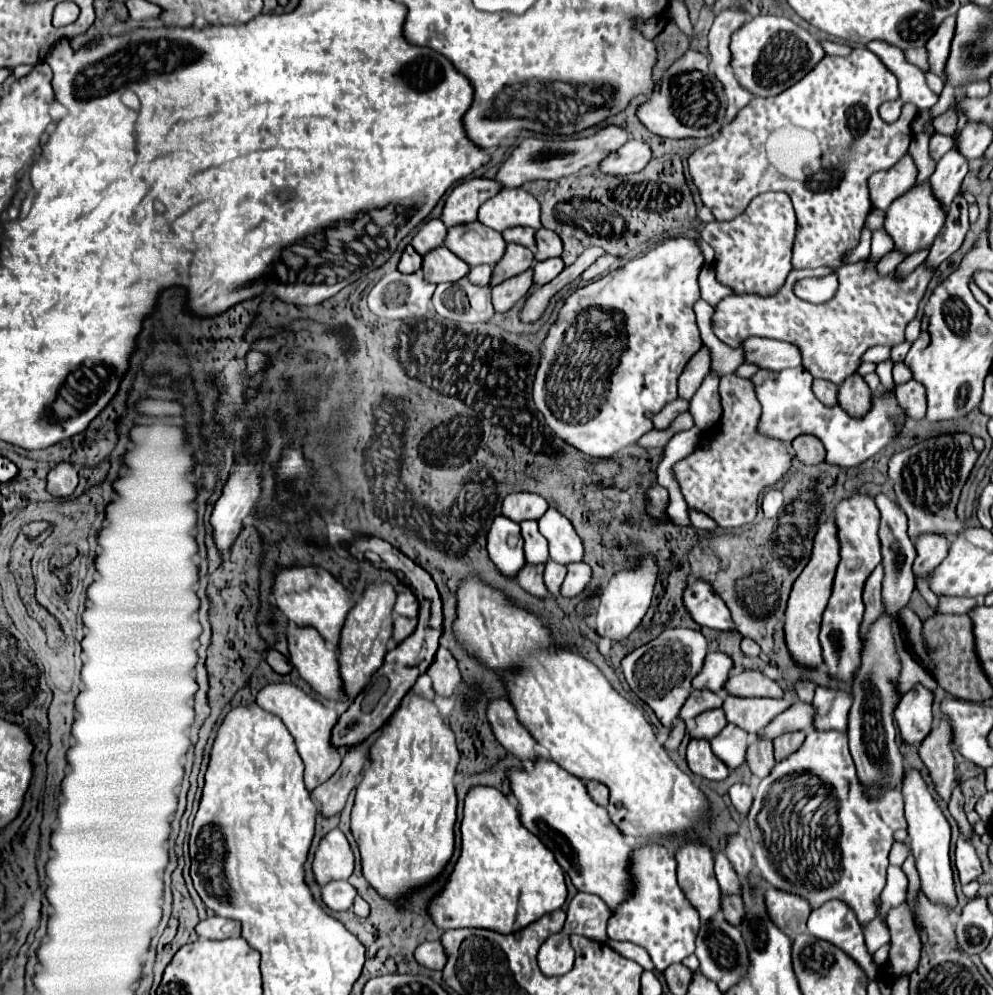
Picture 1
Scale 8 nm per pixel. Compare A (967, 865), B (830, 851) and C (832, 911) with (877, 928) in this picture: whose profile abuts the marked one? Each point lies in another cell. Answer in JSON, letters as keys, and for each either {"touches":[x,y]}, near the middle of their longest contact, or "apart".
{"A":"apart","B":{"touches":[869,921]},"C":{"touches":[865,944]}}

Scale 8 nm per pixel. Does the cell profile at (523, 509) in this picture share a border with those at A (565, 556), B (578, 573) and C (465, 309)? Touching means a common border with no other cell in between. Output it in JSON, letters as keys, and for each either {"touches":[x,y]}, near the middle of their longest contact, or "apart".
{"A":{"touches":[544,513]},"B":"apart","C":"apart"}

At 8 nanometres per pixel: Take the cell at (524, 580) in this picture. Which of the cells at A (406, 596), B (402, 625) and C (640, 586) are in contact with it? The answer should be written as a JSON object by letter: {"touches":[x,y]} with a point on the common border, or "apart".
{"A":"apart","B":"apart","C":"apart"}

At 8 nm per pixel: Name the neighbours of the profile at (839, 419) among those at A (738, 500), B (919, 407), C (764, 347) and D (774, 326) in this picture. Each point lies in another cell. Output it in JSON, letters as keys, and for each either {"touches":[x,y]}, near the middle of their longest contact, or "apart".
{"A":{"touches":[760,415]},"B":{"touches":[900,404]},"C":{"touches":[780,370]},"D":{"touches":[808,371]}}

